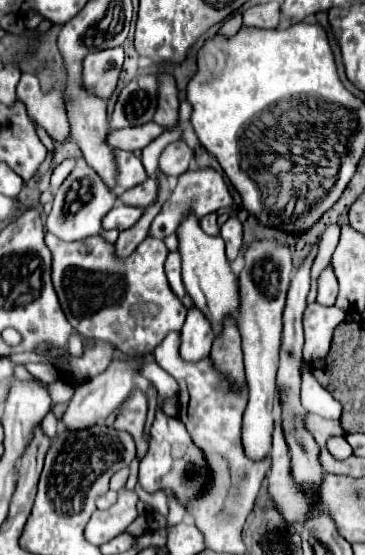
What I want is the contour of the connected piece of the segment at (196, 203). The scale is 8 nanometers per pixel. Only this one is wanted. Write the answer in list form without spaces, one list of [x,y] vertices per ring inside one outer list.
[[[213,167],[189,169],[187,173],[183,173],[179,177],[177,187],[173,189],[171,197],[163,205],[161,213],[155,217],[155,221],[153,221],[153,225],[149,229],[149,235],[163,239],[163,237],[175,233],[175,229],[179,227],[179,223],[181,223],[181,219],[185,217],[187,211],[193,211],[197,217],[203,217],[203,215],[213,213],[213,211],[219,211],[219,209],[229,209],[231,205],[233,205],[233,197],[229,193],[227,183],[225,183],[225,179],[223,179],[221,173],[217,173]]]

